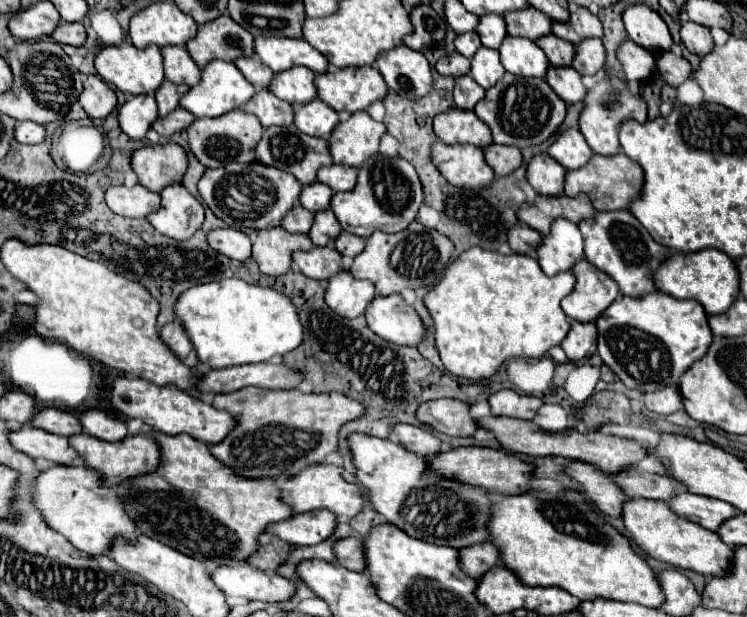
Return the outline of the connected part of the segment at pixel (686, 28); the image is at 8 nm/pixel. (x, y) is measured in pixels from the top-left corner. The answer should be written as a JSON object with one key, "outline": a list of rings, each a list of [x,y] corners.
{"outline":[[[684,22],[680,28],[680,36],[682,36],[682,44],[696,56],[704,56],[714,48],[714,40],[708,28],[696,24],[696,22]]]}

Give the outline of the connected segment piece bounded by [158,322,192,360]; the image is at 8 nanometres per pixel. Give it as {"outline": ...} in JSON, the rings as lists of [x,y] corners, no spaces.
{"outline":[[[170,322],[170,324],[166,324],[164,328],[160,328],[158,334],[160,334],[162,342],[164,342],[180,360],[184,360],[184,358],[190,354],[192,342],[190,342],[190,338],[186,336],[184,328],[180,326],[180,322]]]}

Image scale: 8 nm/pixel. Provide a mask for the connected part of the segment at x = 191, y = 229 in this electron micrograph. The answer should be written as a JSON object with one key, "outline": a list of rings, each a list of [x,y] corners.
{"outline":[[[172,184],[160,192],[162,206],[150,214],[150,224],[164,236],[174,240],[188,240],[194,236],[204,222],[202,204],[186,192],[182,184]]]}

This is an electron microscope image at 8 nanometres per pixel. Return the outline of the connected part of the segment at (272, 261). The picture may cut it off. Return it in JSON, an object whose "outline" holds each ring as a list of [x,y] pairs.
{"outline":[[[270,228],[270,230],[258,230],[256,238],[252,242],[252,258],[258,262],[260,272],[268,276],[282,276],[284,272],[292,270],[292,252],[304,252],[312,250],[312,240],[308,240],[306,234],[290,234],[284,228]]]}

